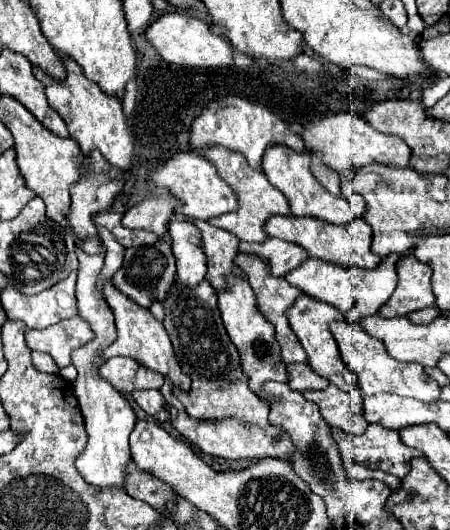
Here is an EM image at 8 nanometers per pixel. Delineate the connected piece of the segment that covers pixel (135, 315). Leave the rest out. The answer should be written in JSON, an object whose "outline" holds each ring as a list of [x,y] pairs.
{"outline":[[[108,279],[104,283],[104,297],[110,305],[110,309],[114,311],[114,317],[116,317],[116,327],[118,327],[118,337],[116,341],[104,349],[104,359],[110,359],[110,357],[116,357],[116,355],[122,355],[122,357],[132,357],[136,359],[140,365],[152,369],[152,371],[158,371],[166,377],[170,377],[170,381],[188,391],[190,387],[190,377],[182,373],[180,369],[180,363],[176,361],[176,355],[174,355],[174,349],[172,349],[172,343],[170,343],[170,337],[164,329],[164,325],[150,313],[150,309],[146,307],[136,307],[136,303],[132,303],[132,299],[120,295],[120,291],[116,291],[116,287],[112,287],[112,279]]]}

